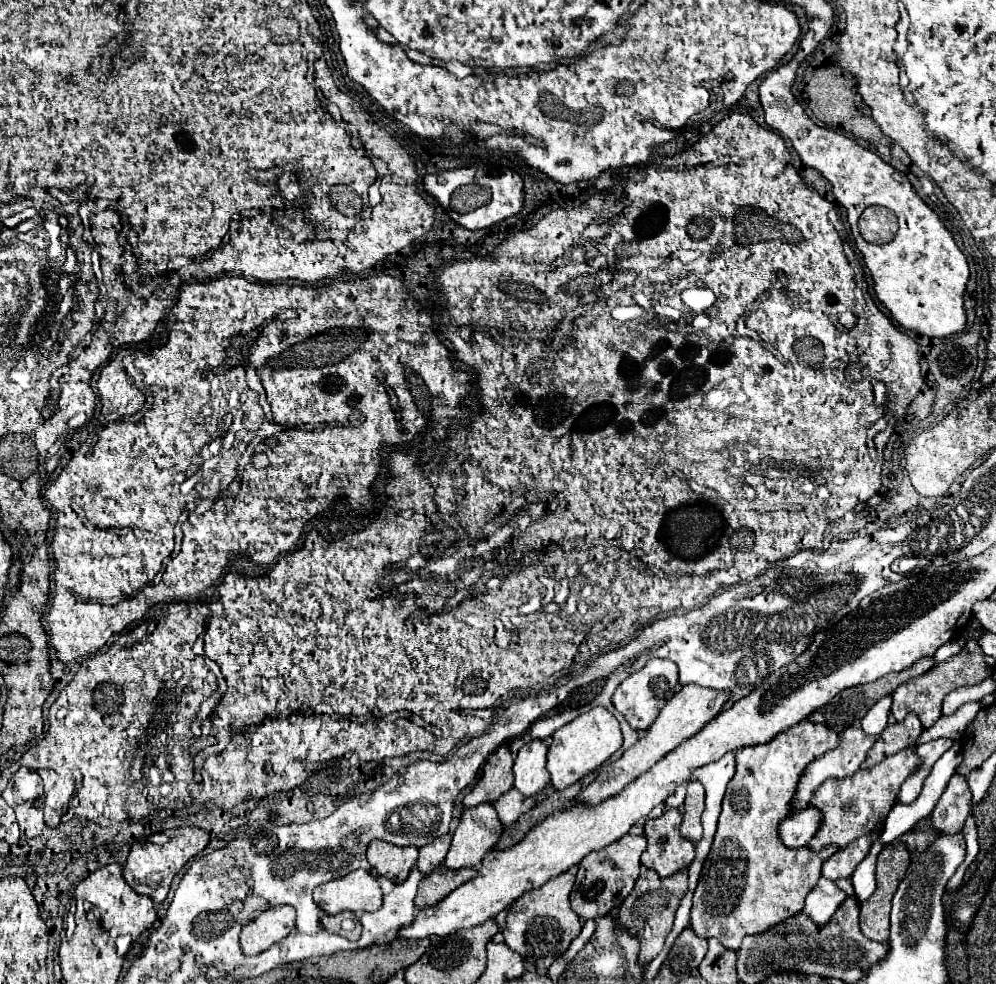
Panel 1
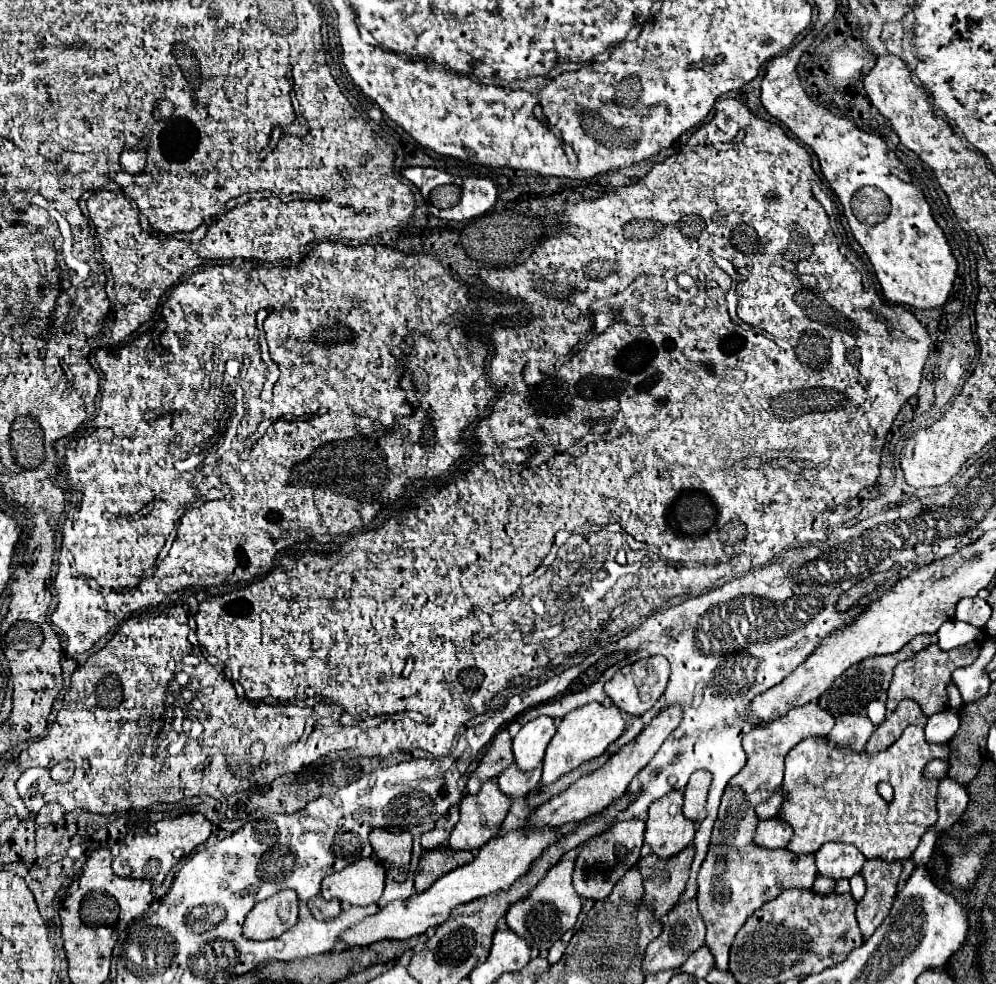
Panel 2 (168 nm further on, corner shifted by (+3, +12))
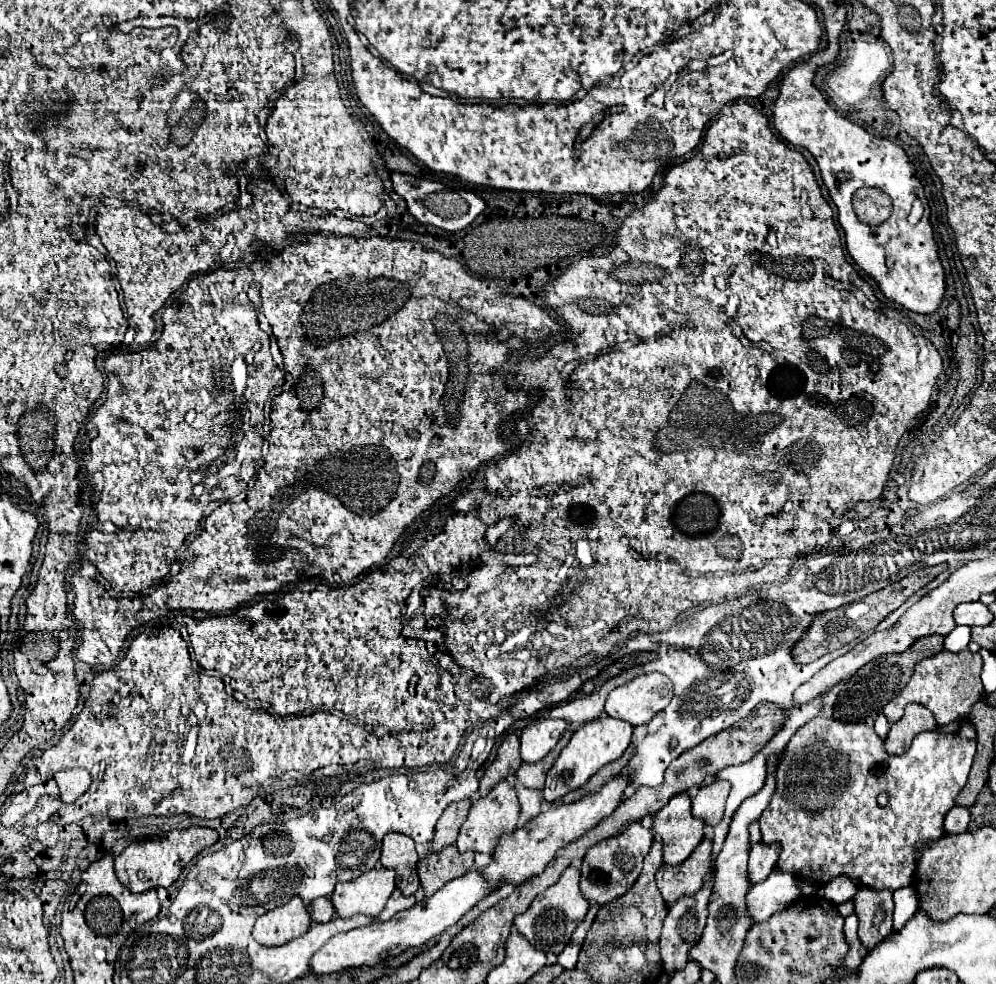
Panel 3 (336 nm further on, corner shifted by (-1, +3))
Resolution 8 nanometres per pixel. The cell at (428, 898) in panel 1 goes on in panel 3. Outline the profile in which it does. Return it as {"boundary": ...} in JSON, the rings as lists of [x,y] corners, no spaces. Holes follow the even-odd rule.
{"boundary":[[[449,845],[437,853],[427,853],[417,863],[417,873],[425,895],[433,895],[445,883],[461,877],[473,867],[473,851],[459,853],[455,845]]]}

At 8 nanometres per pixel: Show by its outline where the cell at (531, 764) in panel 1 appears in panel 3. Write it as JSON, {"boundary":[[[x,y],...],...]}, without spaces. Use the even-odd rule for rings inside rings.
{"boundary":[[[543,719],[527,725],[521,733],[521,757],[525,763],[541,761],[567,729],[565,719]]]}

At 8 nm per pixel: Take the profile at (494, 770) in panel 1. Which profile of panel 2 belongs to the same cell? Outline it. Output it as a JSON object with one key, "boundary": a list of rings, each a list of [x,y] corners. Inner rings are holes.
{"boundary":[[[503,728],[491,742],[491,746],[487,748],[483,760],[479,762],[477,770],[469,776],[467,780],[467,790],[469,794],[477,794],[479,788],[487,782],[487,780],[495,780],[503,770],[507,770],[513,764],[513,750],[511,750],[511,736],[509,732]]]}

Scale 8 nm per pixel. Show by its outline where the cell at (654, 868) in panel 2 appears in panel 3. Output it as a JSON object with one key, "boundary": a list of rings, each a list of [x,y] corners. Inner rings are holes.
{"boundary":[[[703,837],[693,849],[687,861],[679,865],[661,865],[657,871],[657,887],[667,905],[673,905],[679,897],[697,893],[703,885],[703,877],[711,871],[711,839]]]}

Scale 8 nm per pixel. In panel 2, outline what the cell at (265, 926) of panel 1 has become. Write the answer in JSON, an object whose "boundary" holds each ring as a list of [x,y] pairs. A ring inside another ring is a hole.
{"boundary":[[[283,890],[253,906],[243,922],[243,936],[249,940],[279,938],[297,922],[299,900],[293,890]]]}

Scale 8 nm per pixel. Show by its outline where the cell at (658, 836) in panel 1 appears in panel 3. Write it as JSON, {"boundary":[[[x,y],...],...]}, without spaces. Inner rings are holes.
{"boundary":[[[679,793],[655,813],[653,831],[663,839],[665,863],[679,865],[703,839],[705,821],[691,815],[691,797]]]}

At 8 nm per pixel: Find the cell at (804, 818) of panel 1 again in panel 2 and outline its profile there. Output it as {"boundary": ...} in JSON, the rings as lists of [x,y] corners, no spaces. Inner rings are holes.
{"boundary":[[[769,818],[759,822],[755,842],[765,848],[787,848],[791,836],[793,828],[789,828],[787,822],[783,822],[781,818]]]}

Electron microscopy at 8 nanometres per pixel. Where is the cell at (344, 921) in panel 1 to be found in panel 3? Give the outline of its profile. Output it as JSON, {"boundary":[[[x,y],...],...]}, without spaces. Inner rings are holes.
{"boundary":[[[319,897],[315,899],[311,905],[309,905],[309,915],[313,921],[317,923],[327,923],[335,917],[335,909],[331,905],[331,899],[329,897]]]}

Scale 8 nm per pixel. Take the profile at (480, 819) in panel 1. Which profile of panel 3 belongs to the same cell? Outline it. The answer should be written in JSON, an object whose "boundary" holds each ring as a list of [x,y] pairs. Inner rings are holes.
{"boundary":[[[509,781],[497,783],[485,797],[479,797],[469,811],[467,821],[461,825],[459,837],[457,837],[457,849],[459,851],[477,851],[477,853],[493,853],[497,841],[505,833],[513,833],[517,829],[519,819],[519,799],[515,793],[515,787]]]}

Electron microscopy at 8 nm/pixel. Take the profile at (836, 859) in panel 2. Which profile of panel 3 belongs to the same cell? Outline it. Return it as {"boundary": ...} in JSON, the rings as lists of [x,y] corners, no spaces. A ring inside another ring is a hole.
{"boundary":[[[835,877],[835,881],[829,881],[827,885],[819,887],[817,895],[835,903],[835,905],[839,905],[839,903],[849,901],[857,889],[859,887],[853,881],[847,881],[847,877]]]}

